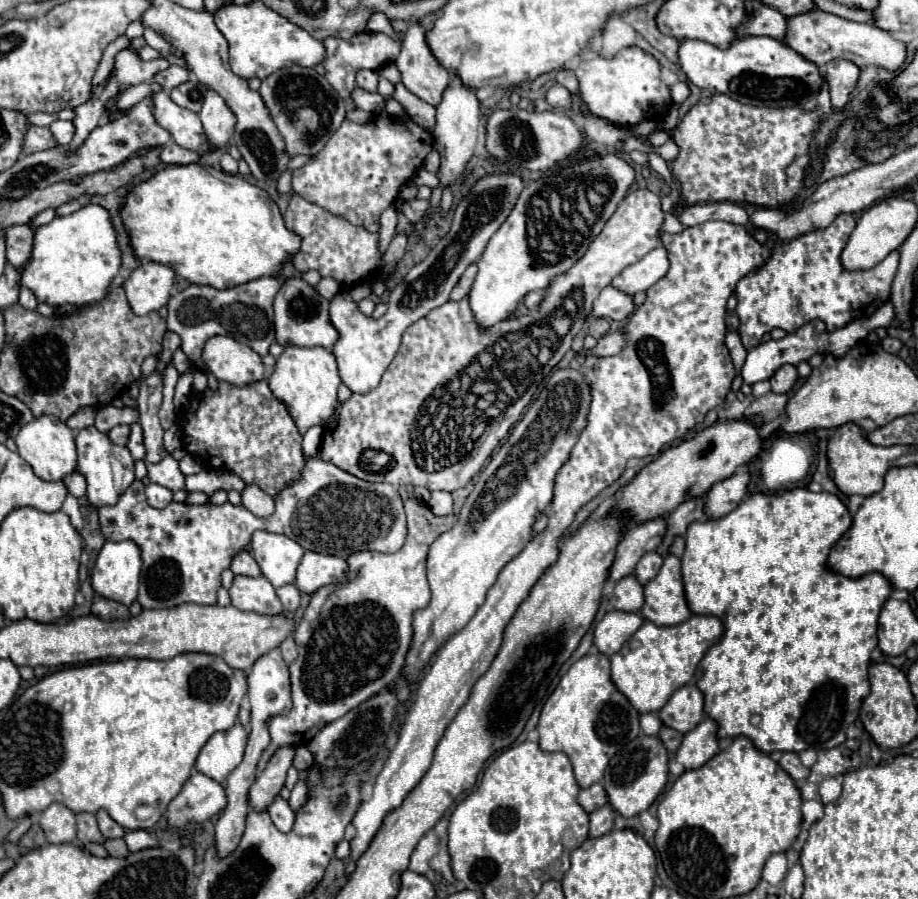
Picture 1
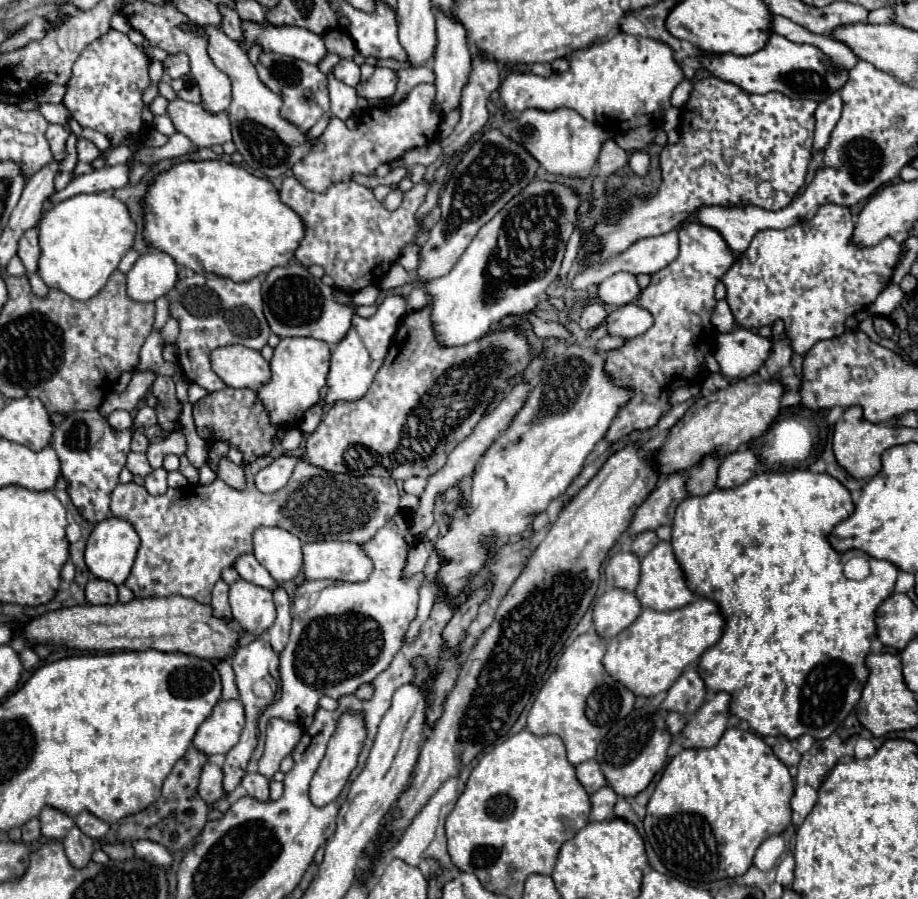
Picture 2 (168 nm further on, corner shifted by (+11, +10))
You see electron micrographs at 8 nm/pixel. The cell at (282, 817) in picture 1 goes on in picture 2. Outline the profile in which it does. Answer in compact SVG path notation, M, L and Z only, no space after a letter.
M246 773L242 777L242 787L248 791L250 797L254 797L258 801L268 801L268 797L270 797L268 779L262 777L260 773Z

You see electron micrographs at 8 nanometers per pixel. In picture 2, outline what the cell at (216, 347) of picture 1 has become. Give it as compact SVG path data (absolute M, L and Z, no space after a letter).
M242 345L220 347L212 353L214 373L234 389L258 389L270 381L268 361Z

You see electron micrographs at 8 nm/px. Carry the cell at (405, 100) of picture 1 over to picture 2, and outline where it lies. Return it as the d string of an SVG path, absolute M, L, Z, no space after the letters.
M378 67L366 83L360 83L356 87L356 91L358 91L358 95L362 95L366 99L388 99L394 95L396 83L398 83L396 71Z

